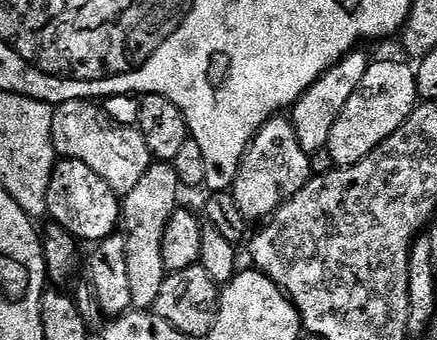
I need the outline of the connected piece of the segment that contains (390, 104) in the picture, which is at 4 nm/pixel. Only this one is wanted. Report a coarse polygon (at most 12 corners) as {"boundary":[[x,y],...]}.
{"boundary":[[370,61],[331,128],[334,167],[353,166],[417,109],[417,72]]}

